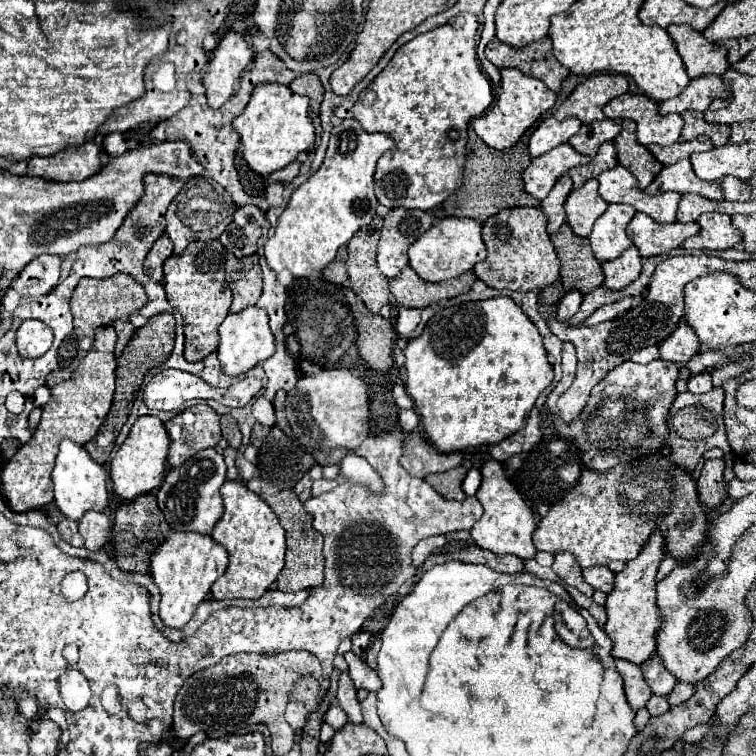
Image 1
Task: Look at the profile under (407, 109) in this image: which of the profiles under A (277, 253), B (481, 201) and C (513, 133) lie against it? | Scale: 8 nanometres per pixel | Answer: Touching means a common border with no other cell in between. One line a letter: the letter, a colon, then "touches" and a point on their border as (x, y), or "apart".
A: touches (380, 157)
B: touches (463, 166)
C: touches (484, 111)

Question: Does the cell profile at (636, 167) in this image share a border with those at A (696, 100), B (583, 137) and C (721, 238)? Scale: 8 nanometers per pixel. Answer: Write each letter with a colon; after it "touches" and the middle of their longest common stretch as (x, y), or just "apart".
A: apart
B: touches (619, 132)
C: apart

